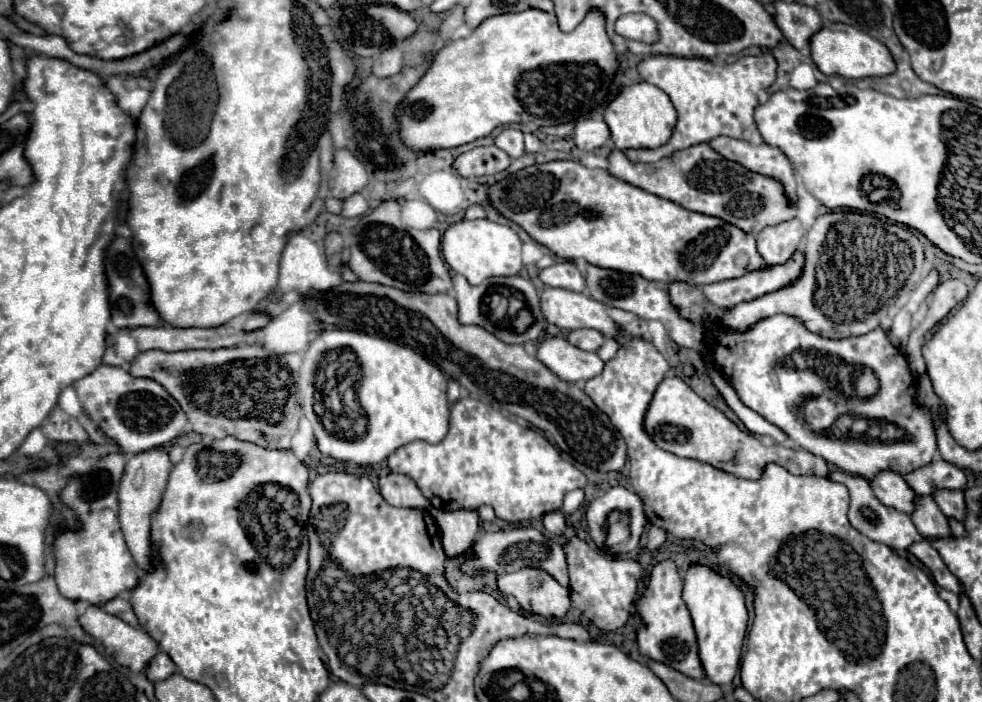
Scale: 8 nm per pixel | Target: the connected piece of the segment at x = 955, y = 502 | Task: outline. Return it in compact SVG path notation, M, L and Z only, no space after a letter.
M936 490L934 500L946 518L964 522L964 492L960 490Z

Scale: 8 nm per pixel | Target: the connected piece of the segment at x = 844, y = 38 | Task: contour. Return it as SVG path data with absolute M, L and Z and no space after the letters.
M826 22L816 34L810 38L810 58L824 74L840 74L844 78L864 78L864 76L886 76L894 72L894 60L888 48L872 38L870 34L842 24L842 22Z

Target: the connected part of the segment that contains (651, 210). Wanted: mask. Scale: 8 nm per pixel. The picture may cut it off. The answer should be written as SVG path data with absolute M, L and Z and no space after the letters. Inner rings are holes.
M611 136L604 146L594 150L603 155L602 166L584 166L578 160L554 160L530 168L509 166L507 172L510 176L488 190L492 204L498 208L502 216L522 226L536 242L550 248L558 258L584 258L594 266L612 268L626 274L640 274L642 278L654 282L670 284L674 280L684 280L688 284L702 286L730 278L740 278L748 272L762 270L766 266L766 262L756 252L756 240L752 234L738 230L734 224L728 224L722 218L712 218L700 212L684 210L680 204L672 200L648 194L646 190L640 190L638 186L632 186L608 174L608 161L603 148L609 152L615 149Z

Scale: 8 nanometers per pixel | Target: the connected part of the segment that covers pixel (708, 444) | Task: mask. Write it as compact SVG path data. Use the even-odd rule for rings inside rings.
M666 376L656 392L654 398L646 410L644 416L644 430L652 436L652 440L662 446L664 450L692 458L704 464L710 464L718 470L724 470L736 478L744 480L758 480L764 472L764 466L768 462L776 462L784 468L790 468L792 474L814 474L814 476L828 476L828 464L824 458L818 458L806 450L800 448L782 448L778 444L764 446L756 436L742 432L734 422L730 422L720 410L710 408L708 402L698 398L698 394L682 384L678 376Z

